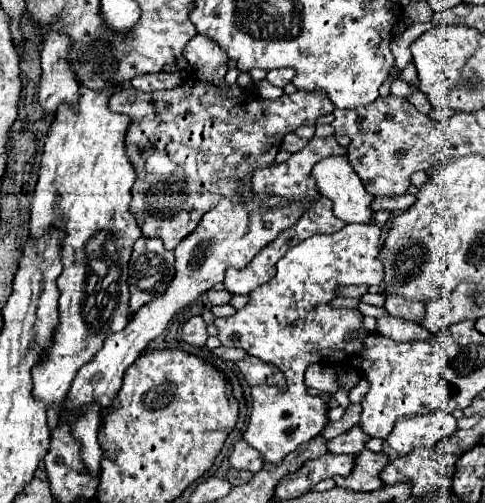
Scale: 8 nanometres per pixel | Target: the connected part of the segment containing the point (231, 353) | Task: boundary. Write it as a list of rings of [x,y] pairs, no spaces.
[[[217,347],[213,353],[223,359],[231,359],[231,361],[241,361],[241,359],[249,357],[249,353],[245,353],[243,349],[235,349],[235,347]]]

